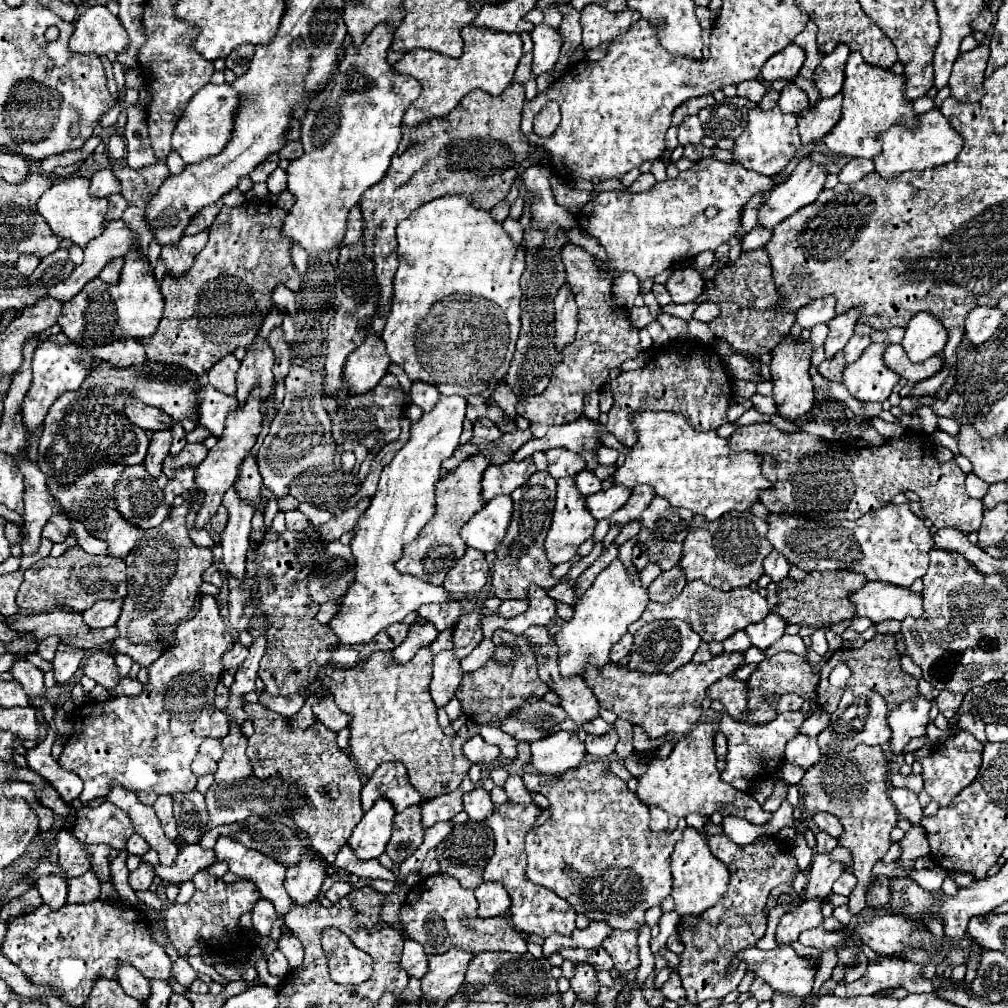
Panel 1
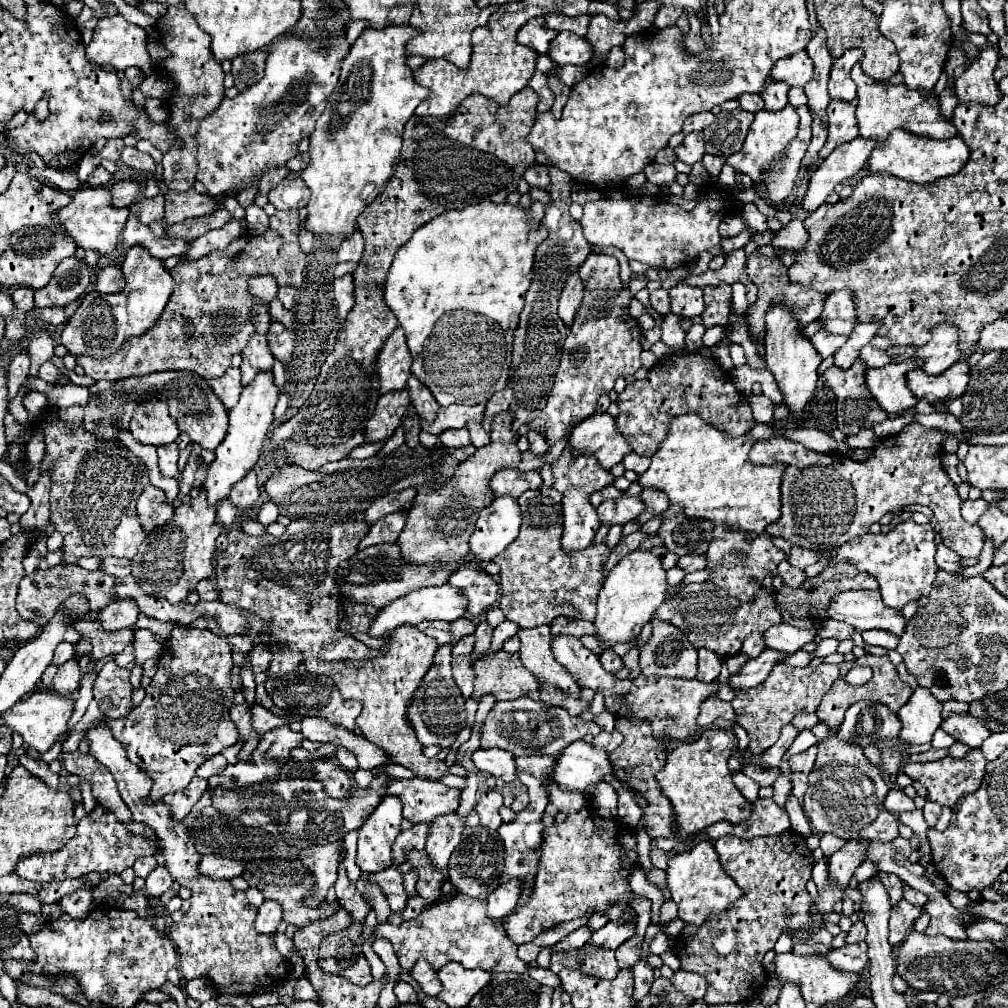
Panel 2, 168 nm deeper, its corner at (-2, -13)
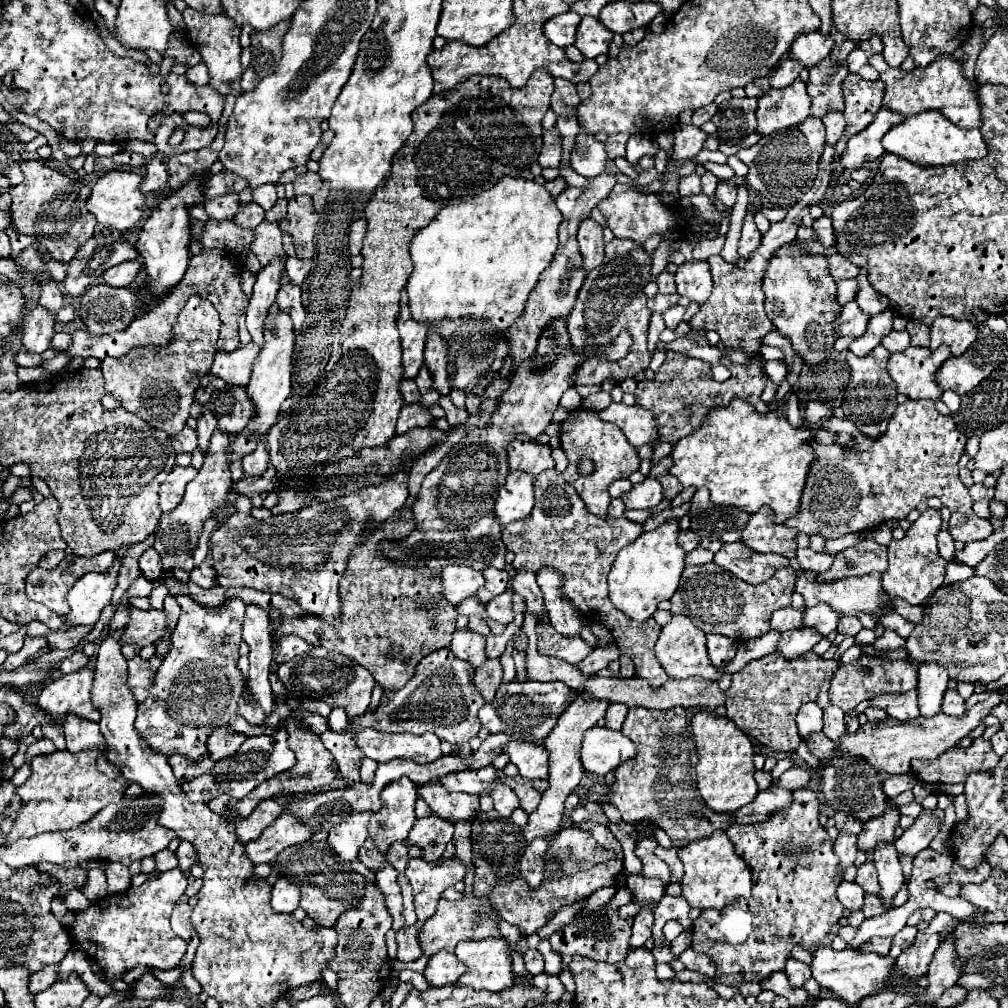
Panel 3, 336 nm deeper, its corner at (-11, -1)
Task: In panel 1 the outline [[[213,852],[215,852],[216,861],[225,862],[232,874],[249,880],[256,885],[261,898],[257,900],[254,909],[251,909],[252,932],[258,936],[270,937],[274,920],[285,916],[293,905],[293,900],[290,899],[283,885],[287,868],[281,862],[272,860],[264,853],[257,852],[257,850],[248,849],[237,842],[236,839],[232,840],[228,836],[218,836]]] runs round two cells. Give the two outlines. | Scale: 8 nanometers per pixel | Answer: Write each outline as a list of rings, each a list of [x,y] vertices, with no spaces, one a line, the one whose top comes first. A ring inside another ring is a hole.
[[[223,835],[218,836],[213,852],[215,852],[216,861],[225,862],[225,865],[228,866],[228,870],[232,874],[253,882],[261,898],[272,902],[279,917],[283,917],[288,913],[288,910],[293,905],[293,900],[290,899],[290,896],[288,896],[288,893],[284,889],[283,882],[287,868],[281,862],[272,860],[264,853],[257,852],[257,850],[248,849],[240,842],[237,842],[236,839],[232,840],[232,838]]]
[[[260,898],[257,900],[254,909],[251,909],[252,915],[252,932],[258,936],[270,937],[272,924],[279,917],[270,900]]]

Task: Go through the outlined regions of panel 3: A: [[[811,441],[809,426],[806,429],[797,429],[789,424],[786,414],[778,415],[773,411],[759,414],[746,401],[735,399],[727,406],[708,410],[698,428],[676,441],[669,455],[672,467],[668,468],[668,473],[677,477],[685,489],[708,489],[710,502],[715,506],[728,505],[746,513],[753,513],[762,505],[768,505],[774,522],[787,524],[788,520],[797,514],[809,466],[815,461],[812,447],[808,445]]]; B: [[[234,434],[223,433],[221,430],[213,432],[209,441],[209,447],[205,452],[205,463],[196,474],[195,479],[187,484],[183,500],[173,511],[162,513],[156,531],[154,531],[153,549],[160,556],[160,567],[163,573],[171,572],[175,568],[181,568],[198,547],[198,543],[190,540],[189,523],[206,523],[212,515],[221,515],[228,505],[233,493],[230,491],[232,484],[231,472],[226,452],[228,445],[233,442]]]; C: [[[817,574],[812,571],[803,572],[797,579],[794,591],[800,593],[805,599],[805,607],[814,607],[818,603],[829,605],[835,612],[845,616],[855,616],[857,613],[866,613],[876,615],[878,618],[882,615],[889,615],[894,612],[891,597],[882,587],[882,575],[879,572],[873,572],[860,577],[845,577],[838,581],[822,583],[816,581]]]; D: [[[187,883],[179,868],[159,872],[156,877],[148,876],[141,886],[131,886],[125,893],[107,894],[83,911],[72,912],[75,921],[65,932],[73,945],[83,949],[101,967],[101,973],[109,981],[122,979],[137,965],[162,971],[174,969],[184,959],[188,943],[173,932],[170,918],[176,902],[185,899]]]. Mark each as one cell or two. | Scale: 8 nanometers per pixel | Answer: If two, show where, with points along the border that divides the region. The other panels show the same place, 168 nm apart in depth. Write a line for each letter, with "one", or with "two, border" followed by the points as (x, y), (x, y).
A: one
B: one
C: one
D: one

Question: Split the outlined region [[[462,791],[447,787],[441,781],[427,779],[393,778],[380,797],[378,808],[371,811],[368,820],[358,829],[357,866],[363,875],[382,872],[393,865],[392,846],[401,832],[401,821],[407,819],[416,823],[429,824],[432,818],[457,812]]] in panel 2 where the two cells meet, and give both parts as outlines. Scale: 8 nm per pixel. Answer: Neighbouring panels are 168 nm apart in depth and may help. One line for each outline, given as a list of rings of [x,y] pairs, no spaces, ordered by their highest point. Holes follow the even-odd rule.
[[[393,778],[385,787],[385,795],[399,797],[403,804],[403,819],[416,823],[429,824],[432,818],[457,812],[462,791],[447,787],[441,781],[427,779]]]
[[[382,795],[378,808],[358,829],[357,866],[363,875],[382,872],[393,865],[392,846],[401,832],[403,804],[399,797]]]

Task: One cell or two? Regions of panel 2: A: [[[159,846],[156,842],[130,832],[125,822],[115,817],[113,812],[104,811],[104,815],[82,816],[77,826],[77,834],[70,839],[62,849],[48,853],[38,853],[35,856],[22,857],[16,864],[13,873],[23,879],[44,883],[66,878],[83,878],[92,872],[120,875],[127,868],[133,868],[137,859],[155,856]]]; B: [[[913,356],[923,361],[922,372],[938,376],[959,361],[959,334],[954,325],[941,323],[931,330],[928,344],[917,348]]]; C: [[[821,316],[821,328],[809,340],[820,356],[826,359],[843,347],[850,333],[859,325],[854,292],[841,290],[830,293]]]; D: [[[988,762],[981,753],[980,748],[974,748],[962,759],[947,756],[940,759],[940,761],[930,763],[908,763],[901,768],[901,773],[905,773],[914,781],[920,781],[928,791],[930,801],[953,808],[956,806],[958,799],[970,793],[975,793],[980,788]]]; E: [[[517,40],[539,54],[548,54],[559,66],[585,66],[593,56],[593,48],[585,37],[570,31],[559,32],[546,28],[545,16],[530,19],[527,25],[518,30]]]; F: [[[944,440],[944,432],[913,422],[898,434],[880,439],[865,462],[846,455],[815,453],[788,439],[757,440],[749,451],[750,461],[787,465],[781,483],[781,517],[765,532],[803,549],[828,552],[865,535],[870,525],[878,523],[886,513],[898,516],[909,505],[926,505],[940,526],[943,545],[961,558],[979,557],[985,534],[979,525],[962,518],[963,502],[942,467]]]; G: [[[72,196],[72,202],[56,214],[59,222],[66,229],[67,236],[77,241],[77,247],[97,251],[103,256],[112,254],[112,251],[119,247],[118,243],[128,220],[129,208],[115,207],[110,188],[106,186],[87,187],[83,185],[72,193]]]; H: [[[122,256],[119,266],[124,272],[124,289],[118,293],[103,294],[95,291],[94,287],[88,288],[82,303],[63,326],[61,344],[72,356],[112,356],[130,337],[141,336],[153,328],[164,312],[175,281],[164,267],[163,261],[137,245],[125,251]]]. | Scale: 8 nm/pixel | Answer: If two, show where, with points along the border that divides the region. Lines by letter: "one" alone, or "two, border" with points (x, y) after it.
A: one
B: one
C: two, border (820, 328), (834, 333), (847, 336)
D: one
E: two, border (559, 32), (550, 42), (547, 53)
F: one
G: one
H: one

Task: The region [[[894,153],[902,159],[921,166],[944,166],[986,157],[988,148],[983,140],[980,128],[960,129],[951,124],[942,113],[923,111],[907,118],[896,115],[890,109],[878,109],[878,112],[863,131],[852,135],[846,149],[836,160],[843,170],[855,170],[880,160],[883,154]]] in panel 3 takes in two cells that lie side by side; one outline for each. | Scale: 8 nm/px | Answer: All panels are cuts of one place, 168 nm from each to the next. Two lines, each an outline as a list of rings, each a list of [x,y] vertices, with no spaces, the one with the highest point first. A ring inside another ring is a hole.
[[[878,109],[878,112],[863,131],[852,135],[847,141],[846,149],[836,160],[843,170],[855,170],[859,167],[866,167],[869,163],[875,163],[885,154],[882,147],[882,137],[895,125],[902,123],[904,118],[896,115],[890,109]]]
[[[923,111],[904,118],[902,123],[891,127],[882,137],[882,147],[902,159],[921,166],[944,166],[986,157],[988,148],[980,128],[960,129],[951,124],[942,113]]]

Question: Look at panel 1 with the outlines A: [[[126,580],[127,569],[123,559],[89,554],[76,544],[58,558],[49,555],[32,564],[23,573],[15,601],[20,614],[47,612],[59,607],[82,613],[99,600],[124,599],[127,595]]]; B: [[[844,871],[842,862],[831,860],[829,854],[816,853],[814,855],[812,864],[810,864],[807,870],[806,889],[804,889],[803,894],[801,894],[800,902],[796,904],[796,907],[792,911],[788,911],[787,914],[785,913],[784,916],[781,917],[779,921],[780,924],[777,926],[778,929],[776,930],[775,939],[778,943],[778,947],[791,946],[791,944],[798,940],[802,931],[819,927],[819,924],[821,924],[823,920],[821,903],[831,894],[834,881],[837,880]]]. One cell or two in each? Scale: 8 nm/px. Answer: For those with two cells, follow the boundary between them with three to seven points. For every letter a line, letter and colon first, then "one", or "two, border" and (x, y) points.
A: one
B: two, border (824, 898), (816, 896), (813, 899), (800, 901)

